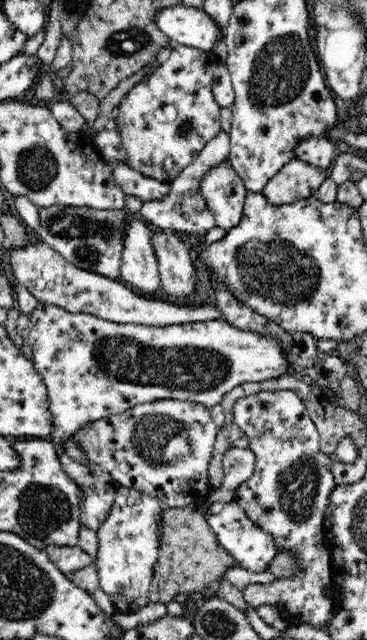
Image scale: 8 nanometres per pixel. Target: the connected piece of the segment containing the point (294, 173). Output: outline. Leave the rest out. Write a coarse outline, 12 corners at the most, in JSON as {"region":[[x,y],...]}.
{"region":[[296,158],[265,184],[275,206],[314,197],[329,171]]}

